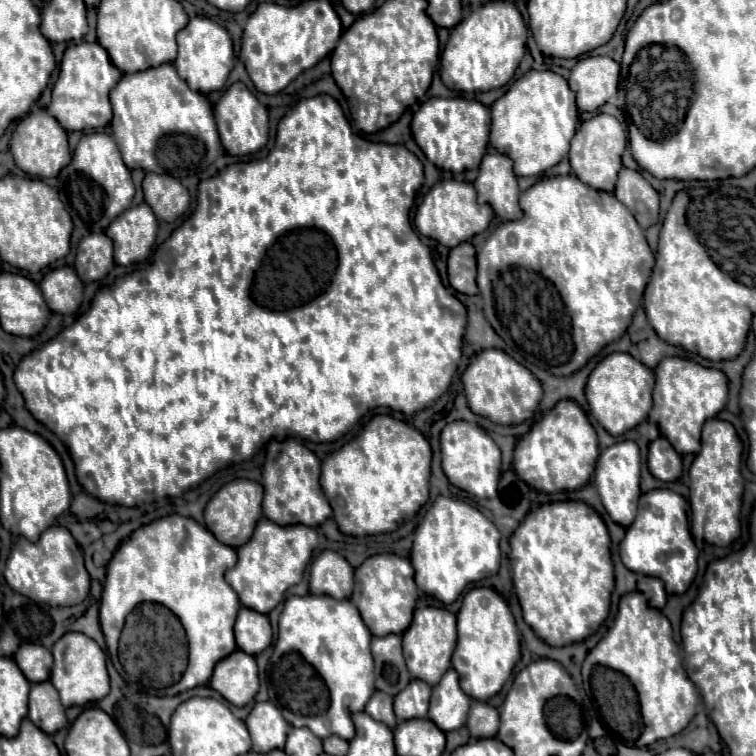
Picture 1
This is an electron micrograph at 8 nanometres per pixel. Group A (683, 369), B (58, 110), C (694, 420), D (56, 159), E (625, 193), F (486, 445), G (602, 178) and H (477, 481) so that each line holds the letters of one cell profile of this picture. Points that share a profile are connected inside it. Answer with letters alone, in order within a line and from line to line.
A C
B
D
E
F H
G

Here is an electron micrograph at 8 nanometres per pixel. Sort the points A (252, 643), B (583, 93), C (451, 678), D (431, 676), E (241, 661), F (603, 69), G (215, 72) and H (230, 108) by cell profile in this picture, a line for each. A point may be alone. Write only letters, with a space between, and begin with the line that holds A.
A
B F
C
D
E
G
H

